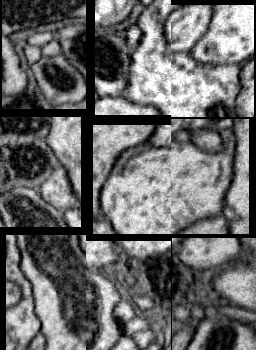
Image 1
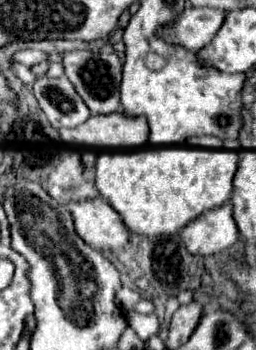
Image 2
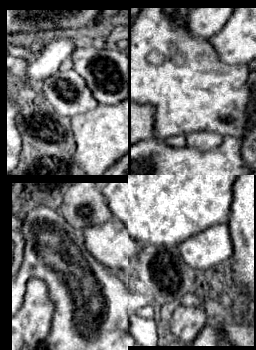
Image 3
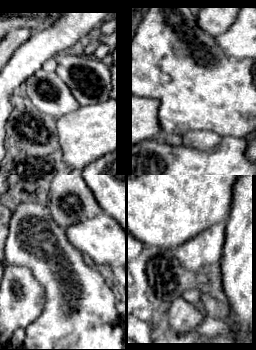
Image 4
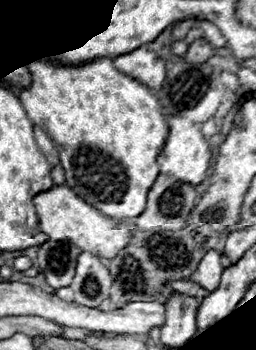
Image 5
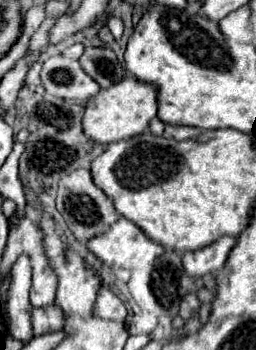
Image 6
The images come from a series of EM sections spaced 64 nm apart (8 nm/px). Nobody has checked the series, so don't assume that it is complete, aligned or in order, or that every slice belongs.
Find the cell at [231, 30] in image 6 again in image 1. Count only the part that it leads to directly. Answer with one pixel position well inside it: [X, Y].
[241, 23]

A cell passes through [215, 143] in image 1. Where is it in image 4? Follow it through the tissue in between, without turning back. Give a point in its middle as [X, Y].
[194, 141]

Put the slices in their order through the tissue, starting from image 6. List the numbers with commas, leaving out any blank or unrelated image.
6, 5, 4, 3, 2, 1

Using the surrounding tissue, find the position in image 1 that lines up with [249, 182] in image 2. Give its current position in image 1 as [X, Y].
[242, 197]

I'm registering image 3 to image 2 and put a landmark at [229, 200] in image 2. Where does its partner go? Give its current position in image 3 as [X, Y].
[227, 213]

